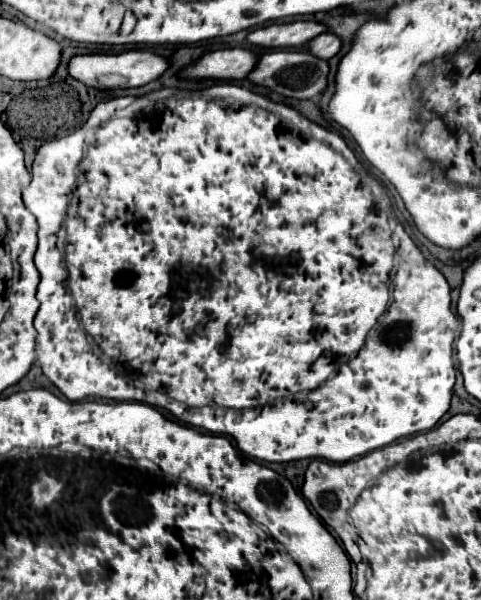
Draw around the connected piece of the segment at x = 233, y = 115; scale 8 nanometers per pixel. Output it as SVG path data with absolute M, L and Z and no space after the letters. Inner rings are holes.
M232 83L214 84L209 88L192 92L182 89L162 89L162 91L148 93L144 97L125 96L120 99L112 99L112 101L100 103L98 107L95 107L87 123L90 123L90 127L94 127L95 131L92 130L93 128L88 128L85 123L71 134L54 138L54 141L48 141L38 149L36 159L32 163L32 181L22 193L26 209L38 219L38 225L40 225L36 267L42 275L42 281L40 281L38 293L36 293L36 297L40 301L40 309L34 319L34 327L38 331L38 339L36 339L38 363L40 363L44 375L70 401L80 401L80 399L98 395L98 397L116 399L116 401L132 401L134 399L134 401L148 403L148 405L156 407L156 397L152 397L150 391L166 393L170 399L176 399L176 401L168 401L168 411L178 421L182 421L190 427L196 427L196 429L206 429L210 433L232 435L236 439L240 451L244 451L246 455L250 455L254 459L270 461L270 463L272 461L286 463L286 461L298 461L298 459L324 459L324 461L332 461L332 463L346 463L346 461L366 455L374 449L386 447L386 445L398 441L400 437L408 437L408 435L414 435L420 431L430 431L442 419L442 415L448 411L450 399L452 399L452 387L454 387L452 351L454 340L460 331L460 320L456 314L452 313L452 307L450 307L450 285L444 279L444 275L432 263L428 263L424 259L424 255L420 253L420 249L416 247L412 238L408 237L402 223L394 214L391 199L384 188L378 185L376 179L370 179L366 175L366 169L338 133L326 131L324 127L308 121L306 117L302 117L296 109L292 109L288 105L274 103L264 95L256 95L248 89L232 85ZM124 107L128 107L126 115L114 117L114 113ZM66 215L68 215L68 219L66 219L64 259L62 259L62 253L58 249L58 231L60 231L60 225ZM382 313L384 313L384 327L394 329L394 331L384 331L384 333L388 333L384 337L380 335L380 331L376 327L372 329L372 325L376 325L376 321ZM398 323L408 327L406 341L404 341L404 337L398 339ZM86 333L92 335L92 339L96 341L96 345L100 347L104 357L108 357L110 365L100 361L92 353ZM302 389L304 391L314 389L314 391L310 395L306 395L304 399L295 401L292 395Z

